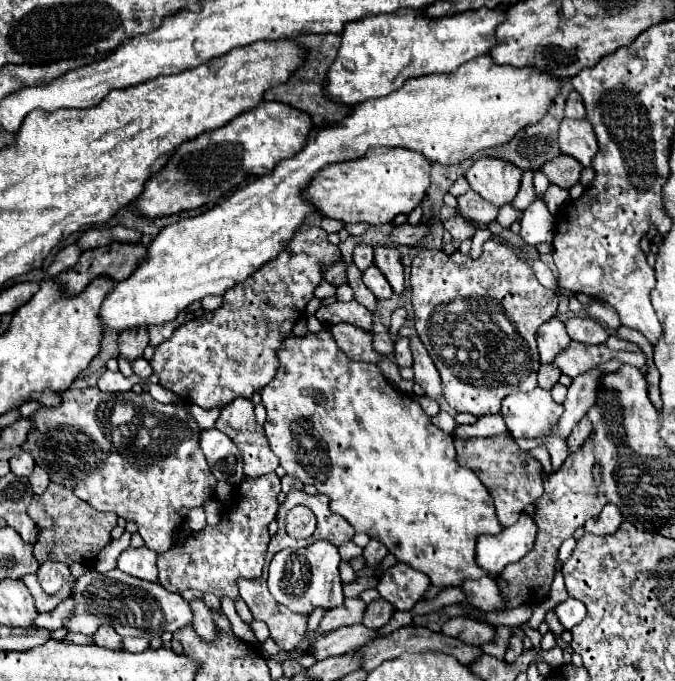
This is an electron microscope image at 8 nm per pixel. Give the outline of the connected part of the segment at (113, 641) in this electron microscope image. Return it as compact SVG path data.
M99 626L97 632L93 634L93 640L95 640L97 646L103 646L103 648L111 648L111 650L123 648L121 638L119 638L119 634L113 630L113 626Z

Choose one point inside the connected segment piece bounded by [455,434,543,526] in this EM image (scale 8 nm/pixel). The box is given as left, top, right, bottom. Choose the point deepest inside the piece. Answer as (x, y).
(514, 479)

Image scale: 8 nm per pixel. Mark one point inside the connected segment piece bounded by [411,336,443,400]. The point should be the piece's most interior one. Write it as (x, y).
(426, 375)

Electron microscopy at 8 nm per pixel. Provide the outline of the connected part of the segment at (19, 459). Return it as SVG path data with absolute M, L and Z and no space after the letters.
M21 452L19 456L13 456L9 460L9 464L11 464L11 472L17 476L29 476L33 472L33 466L35 466L33 456L29 452Z

